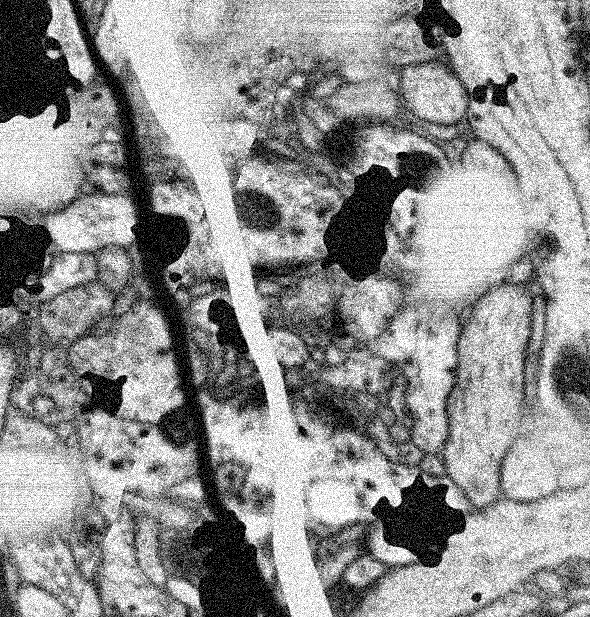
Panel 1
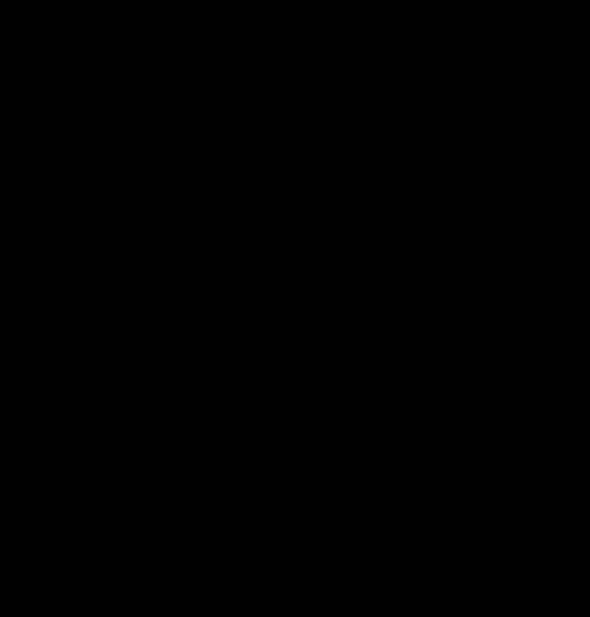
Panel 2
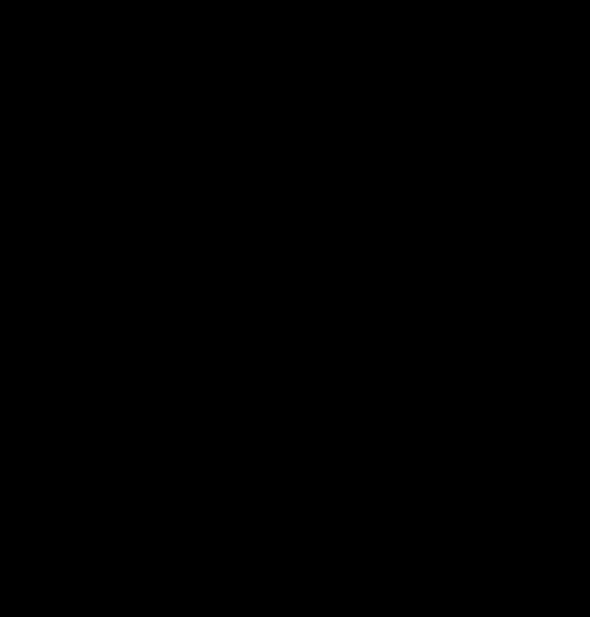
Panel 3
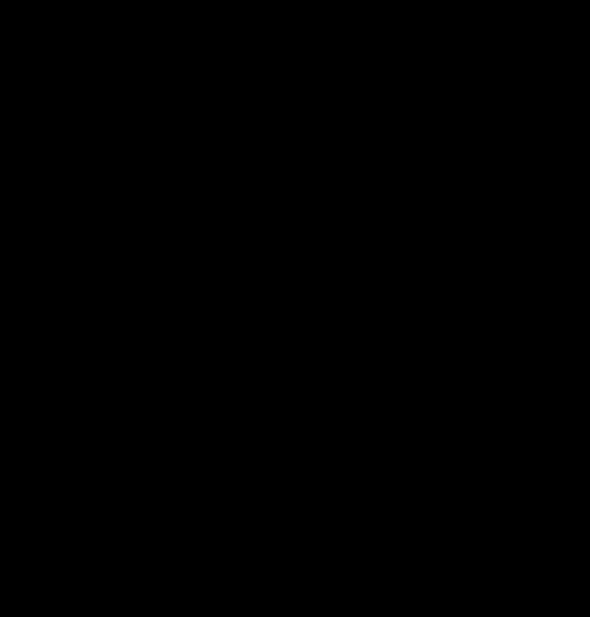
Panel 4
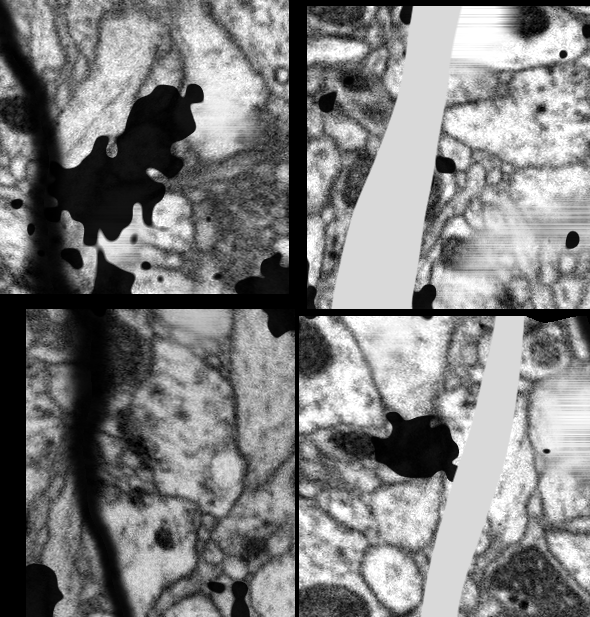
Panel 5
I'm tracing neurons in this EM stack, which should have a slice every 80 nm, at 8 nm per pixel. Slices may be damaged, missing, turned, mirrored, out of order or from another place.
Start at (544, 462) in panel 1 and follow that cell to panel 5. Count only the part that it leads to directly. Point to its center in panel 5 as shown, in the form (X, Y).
(279, 588)

